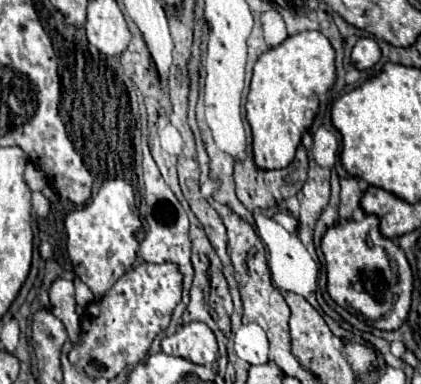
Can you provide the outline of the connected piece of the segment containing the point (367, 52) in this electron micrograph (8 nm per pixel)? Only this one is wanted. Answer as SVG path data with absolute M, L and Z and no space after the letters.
M359 38L357 44L353 46L351 60L359 70L371 68L379 58L381 58L381 48L373 38Z

